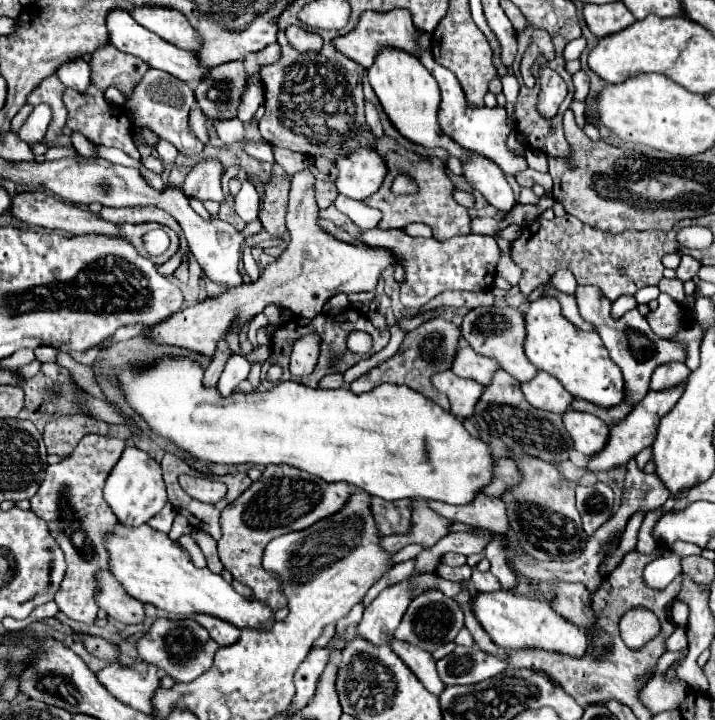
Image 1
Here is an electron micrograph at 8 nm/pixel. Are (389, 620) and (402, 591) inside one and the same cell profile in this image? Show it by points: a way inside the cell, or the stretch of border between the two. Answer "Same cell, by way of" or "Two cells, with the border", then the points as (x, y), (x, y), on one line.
Same cell, by way of (392, 618)

